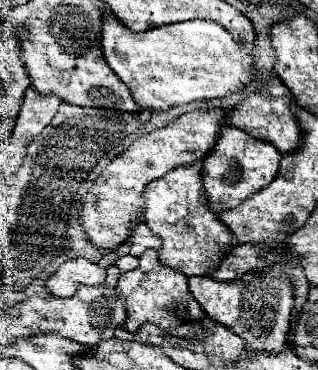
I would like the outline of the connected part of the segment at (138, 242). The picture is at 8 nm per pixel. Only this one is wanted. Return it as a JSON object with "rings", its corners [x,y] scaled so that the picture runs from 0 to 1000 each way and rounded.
{"rings":[[[434,603],[421,614],[421,630],[409,641],[409,689],[415,695],[440,695],[459,673],[503,673],[509,646],[491,641],[453,603]]]}

